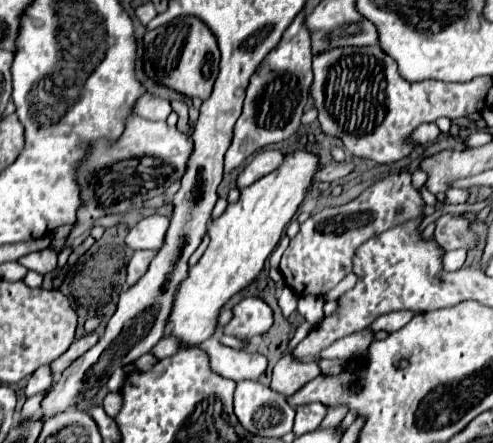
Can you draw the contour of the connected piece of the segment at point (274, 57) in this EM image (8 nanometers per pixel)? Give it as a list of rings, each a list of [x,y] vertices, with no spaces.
[[[301,10],[291,26],[283,32],[279,44],[263,58],[259,70],[249,80],[247,98],[243,104],[243,114],[235,124],[233,142],[224,156],[224,173],[229,174],[239,168],[249,156],[267,144],[283,142],[295,136],[301,128],[301,116],[309,102],[309,86],[313,82],[311,72],[311,32],[303,26],[305,10]]]

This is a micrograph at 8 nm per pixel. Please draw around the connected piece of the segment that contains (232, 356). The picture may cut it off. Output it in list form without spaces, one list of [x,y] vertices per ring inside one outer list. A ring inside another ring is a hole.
[[[215,336],[199,344],[209,354],[211,368],[235,382],[241,380],[257,380],[265,368],[267,368],[267,358],[259,352],[247,352],[247,350],[235,350],[225,344],[221,344]]]

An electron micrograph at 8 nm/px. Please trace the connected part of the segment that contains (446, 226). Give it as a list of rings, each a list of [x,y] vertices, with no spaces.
[[[445,214],[435,220],[435,242],[441,244],[443,250],[473,248],[475,234],[469,230],[469,222],[465,218]]]

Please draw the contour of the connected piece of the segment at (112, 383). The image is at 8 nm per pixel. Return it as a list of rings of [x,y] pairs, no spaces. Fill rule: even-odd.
[[[115,368],[109,377],[106,386],[110,392],[118,392],[126,379],[126,374],[122,368]]]

